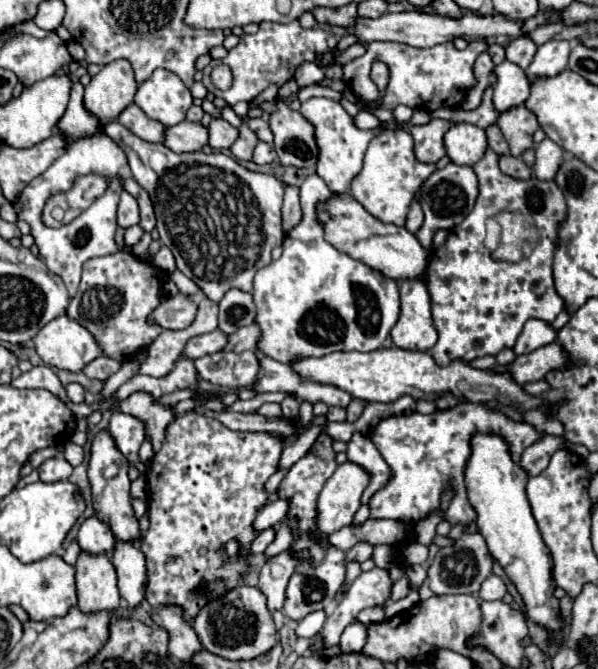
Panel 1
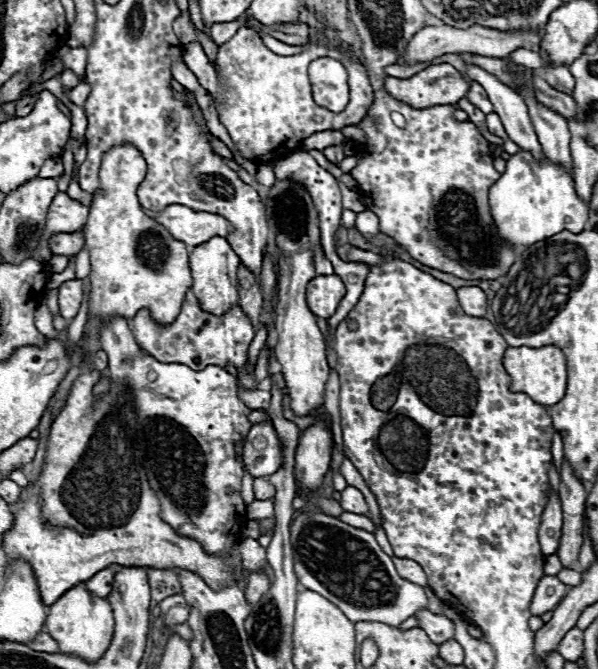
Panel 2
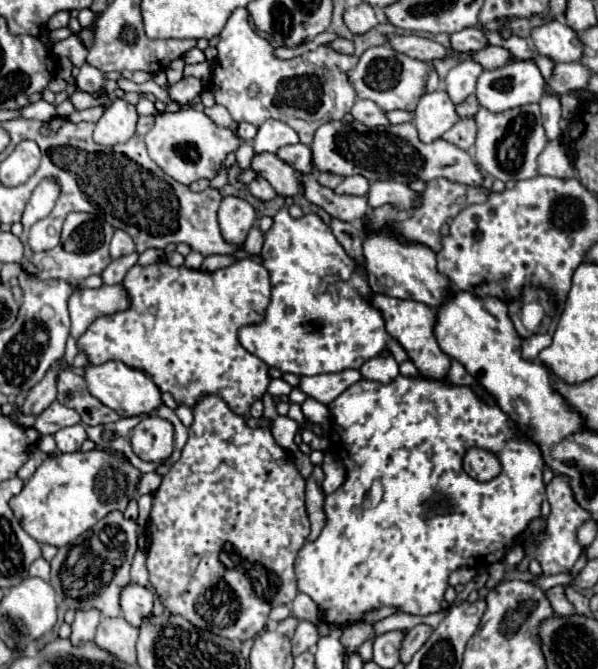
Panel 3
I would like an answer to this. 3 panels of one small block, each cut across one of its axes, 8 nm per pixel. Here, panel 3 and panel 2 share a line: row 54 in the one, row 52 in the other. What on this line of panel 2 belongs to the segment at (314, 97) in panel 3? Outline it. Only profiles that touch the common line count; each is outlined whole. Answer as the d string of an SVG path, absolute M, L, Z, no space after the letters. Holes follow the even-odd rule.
M240 28L232 36L232 40L228 40L226 44L222 44L218 48L216 66L220 68L218 82L222 86L224 102L220 102L216 98L212 98L212 100L214 100L214 108L218 112L218 120L224 124L224 128L228 130L228 134L232 138L234 150L238 150L244 158L256 160L256 162L272 162L272 160L290 156L292 152L296 152L296 148L300 148L302 140L306 140L314 132L332 130L334 126L336 126L336 130L342 128L342 126L352 126L352 124L358 124L368 114L368 108L374 102L374 92L372 92L372 86L370 86L370 80L368 80L368 74L366 74L366 68L362 66L362 62L356 56L352 58L348 52L344 52L340 48L334 48L330 44L318 44L318 42L310 40L310 42L302 44L302 48L304 48L304 52L294 54L294 56L274 54L264 46L260 34L256 30L250 30L250 28ZM322 56L340 60L348 70L350 102L348 102L348 106L342 114L334 114L334 112L318 106L312 98L310 80L308 80L308 64L316 58L322 58Z

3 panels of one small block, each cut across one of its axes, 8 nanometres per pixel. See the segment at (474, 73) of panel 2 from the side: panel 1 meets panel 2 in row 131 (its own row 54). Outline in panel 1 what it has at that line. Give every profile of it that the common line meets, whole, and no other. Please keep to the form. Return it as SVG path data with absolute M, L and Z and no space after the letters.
M516 38L512 44L506 46L506 60L514 62L520 68L526 68L536 54L536 46L528 38Z

